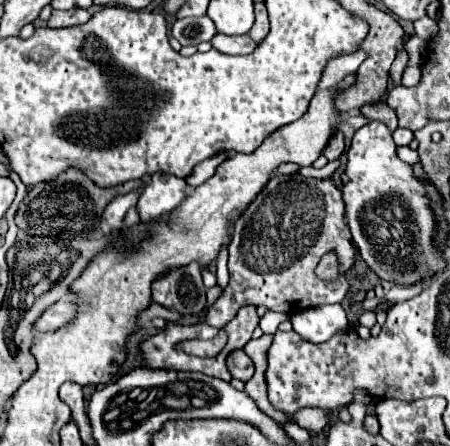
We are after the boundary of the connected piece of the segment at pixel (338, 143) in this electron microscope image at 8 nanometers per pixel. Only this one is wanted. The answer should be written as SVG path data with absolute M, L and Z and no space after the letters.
M336 130L336 134L332 134L332 142L328 142L328 146L324 148L324 156L328 160L336 160L342 152L344 152L344 134L342 130Z

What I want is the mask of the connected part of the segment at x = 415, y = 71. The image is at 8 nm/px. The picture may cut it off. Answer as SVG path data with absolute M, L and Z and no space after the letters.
M406 67L402 76L402 85L416 86L420 82L421 71L419 67Z

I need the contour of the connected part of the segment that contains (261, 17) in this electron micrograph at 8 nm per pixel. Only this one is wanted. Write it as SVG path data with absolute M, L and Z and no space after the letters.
M262 2L254 4L254 12L256 12L256 22L252 26L252 30L248 32L248 36L254 40L254 42L262 42L270 30L268 26L268 14L266 14L266 6Z

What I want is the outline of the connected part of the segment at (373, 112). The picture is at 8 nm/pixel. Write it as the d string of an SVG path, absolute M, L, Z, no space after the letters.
M384 102L366 106L366 118L368 118L368 120L380 120L380 122L384 122L390 132L394 132L394 130L398 128L398 120L396 120L394 110L388 108Z

